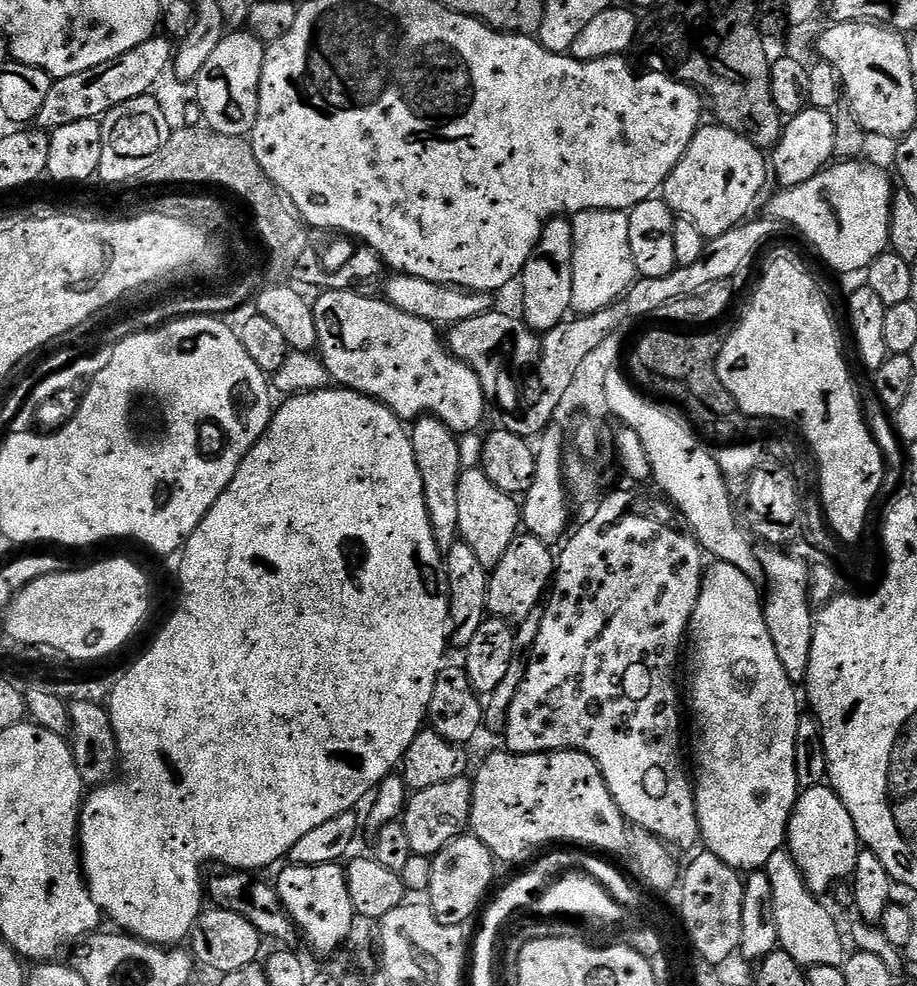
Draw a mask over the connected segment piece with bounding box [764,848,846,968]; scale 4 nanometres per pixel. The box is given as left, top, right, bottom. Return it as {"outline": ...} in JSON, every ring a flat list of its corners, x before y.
{"outline":[[780,849,767,859,764,871,774,891,774,912,779,930,779,947,790,954,801,967,826,965,839,968,846,959,835,915,822,904,815,893,805,886,801,872,787,849]]}

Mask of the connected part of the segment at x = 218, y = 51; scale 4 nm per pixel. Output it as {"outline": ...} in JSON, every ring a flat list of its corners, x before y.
{"outline":[[232,30,218,42,206,66,194,81,196,100,200,103,203,123,218,134,247,137,258,122,260,83,266,59,265,41,247,30]]}

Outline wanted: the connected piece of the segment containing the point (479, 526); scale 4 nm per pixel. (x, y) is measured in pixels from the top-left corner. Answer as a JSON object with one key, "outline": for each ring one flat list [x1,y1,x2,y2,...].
{"outline":[[465,468,458,478,458,526,459,539,474,550,478,562,489,570,502,562,502,554,514,542,514,538,522,528,522,508,513,497,507,496,479,468]]}

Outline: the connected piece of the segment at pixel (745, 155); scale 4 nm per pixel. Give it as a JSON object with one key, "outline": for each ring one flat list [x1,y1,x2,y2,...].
{"outline":[[709,122,697,130,686,154,682,154,682,162,678,162,678,166,674,166,674,170,666,178,662,198,671,206,677,217,692,220,698,226,700,233,711,241,726,234,726,230,749,219,751,212,748,211,755,206,756,199,759,198,760,191,763,190,768,178,770,180,770,164,761,149,734,130]]}

